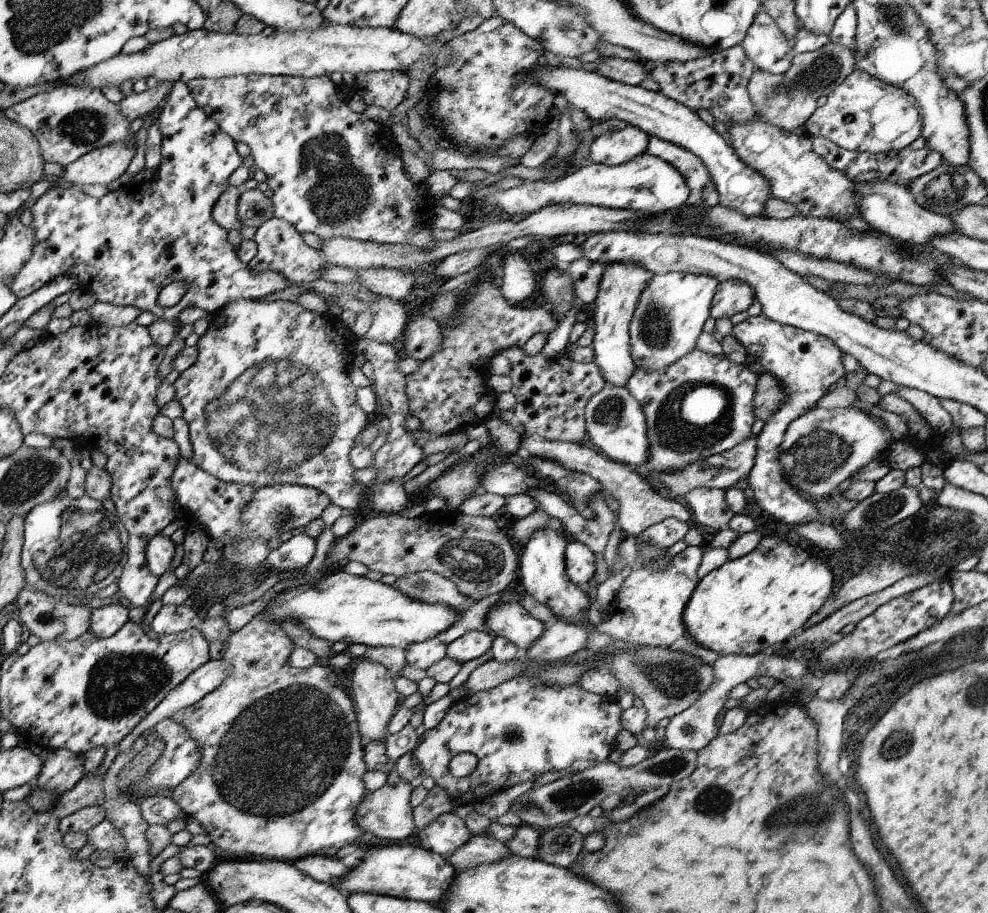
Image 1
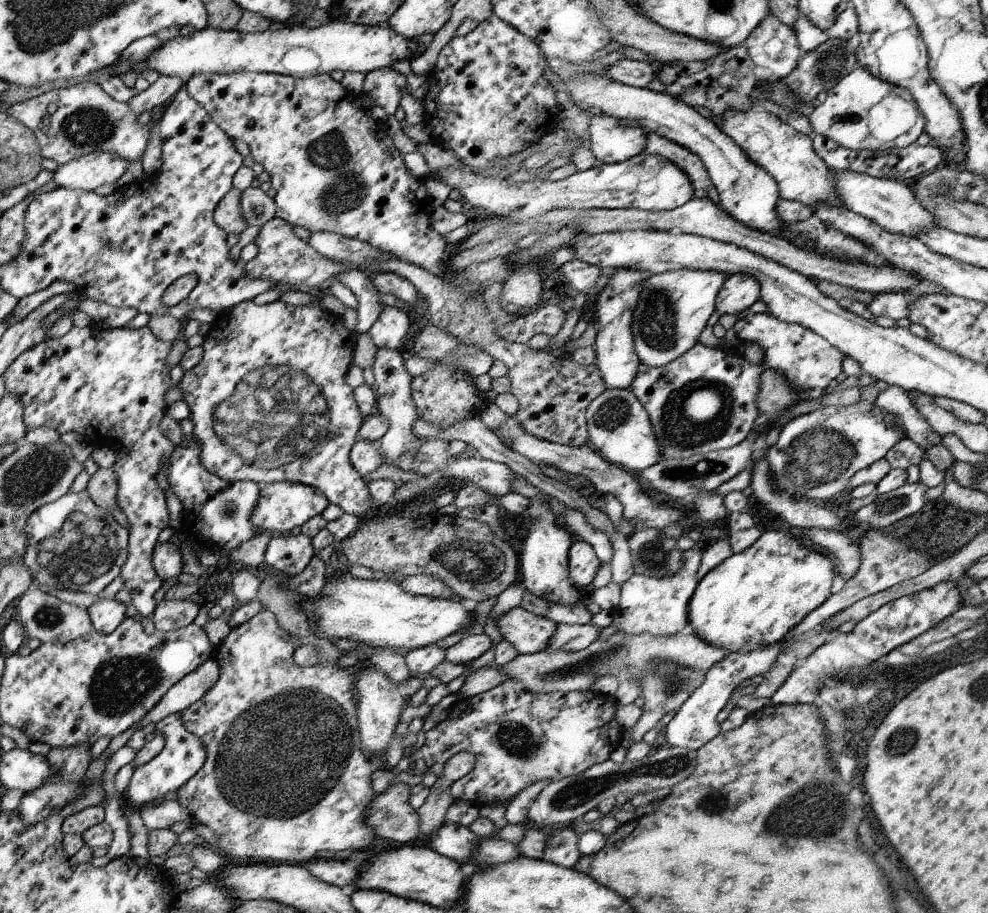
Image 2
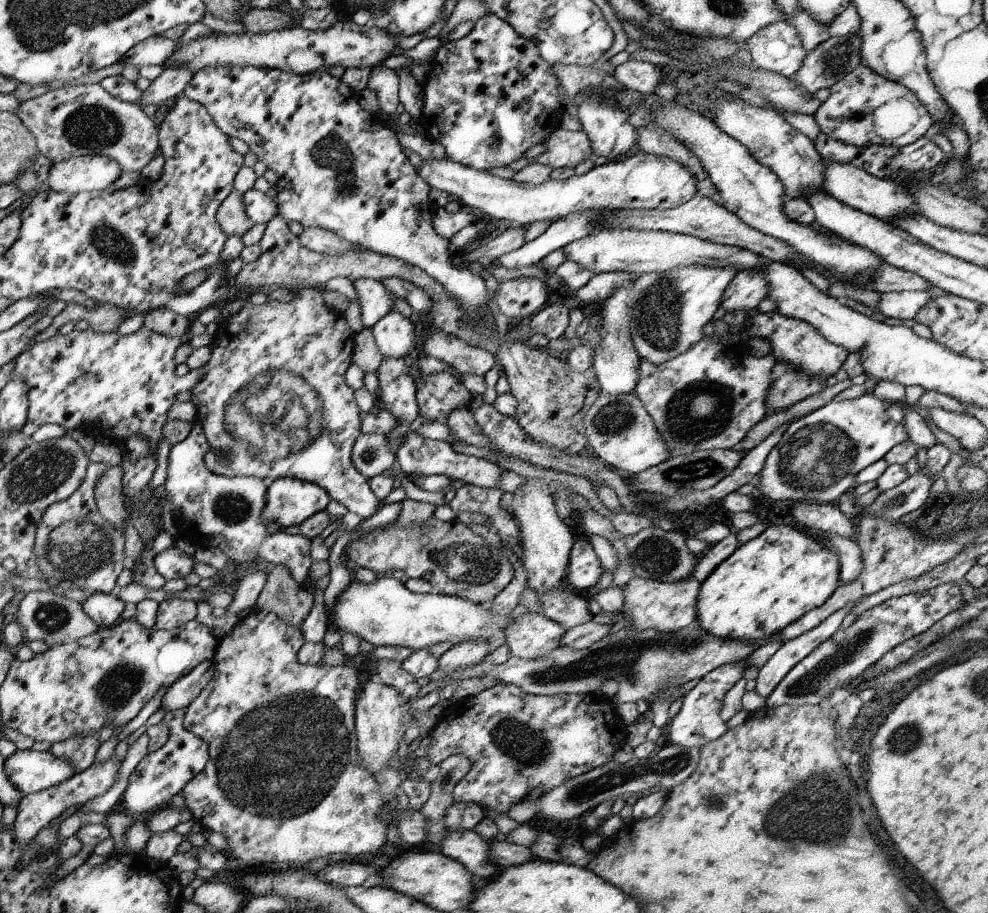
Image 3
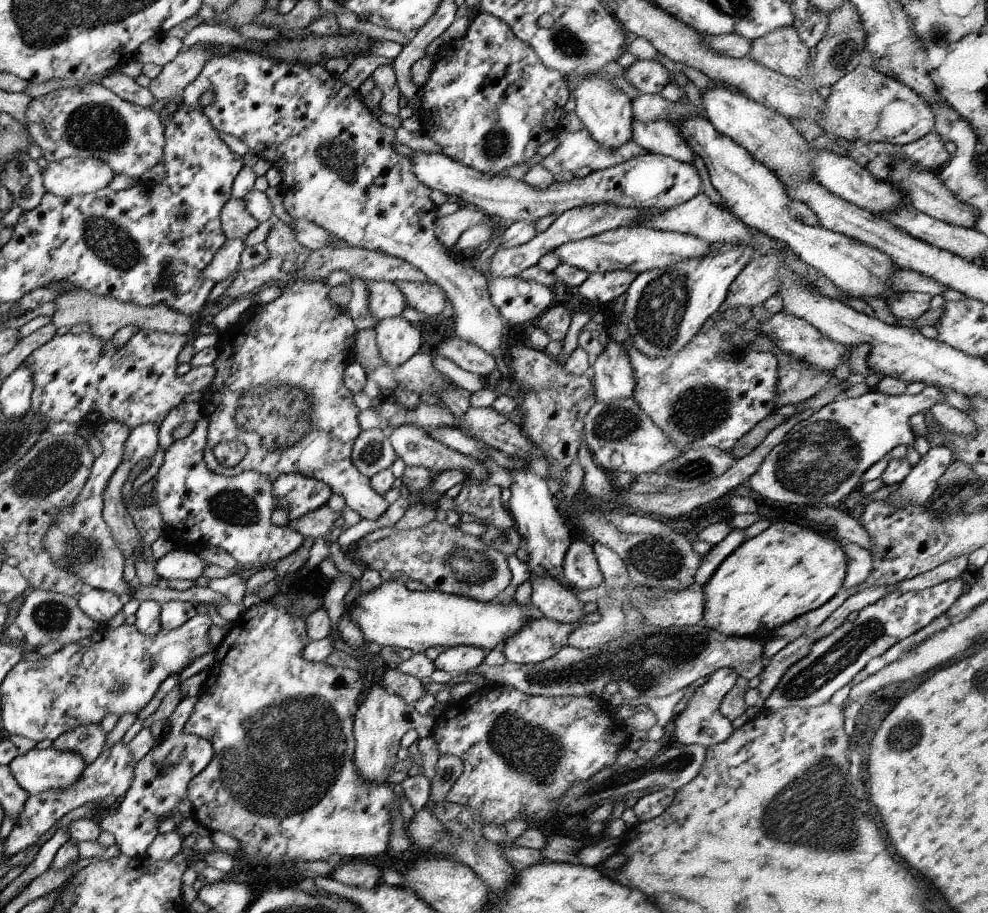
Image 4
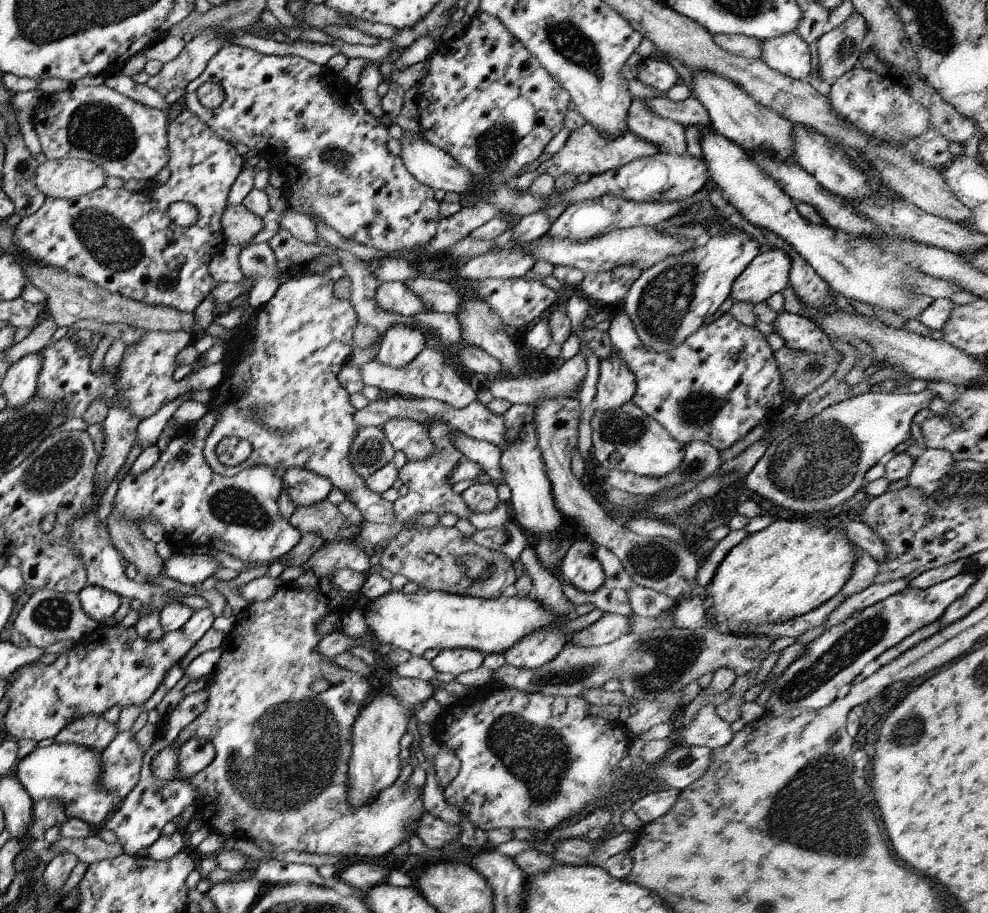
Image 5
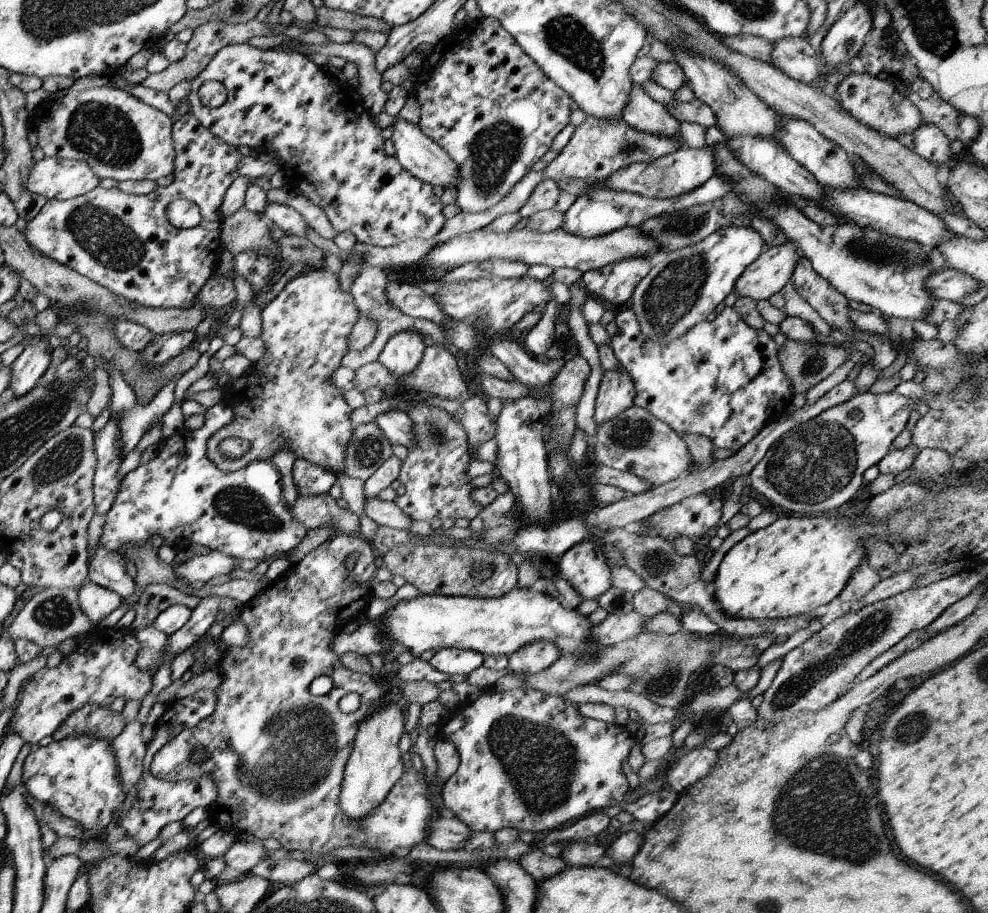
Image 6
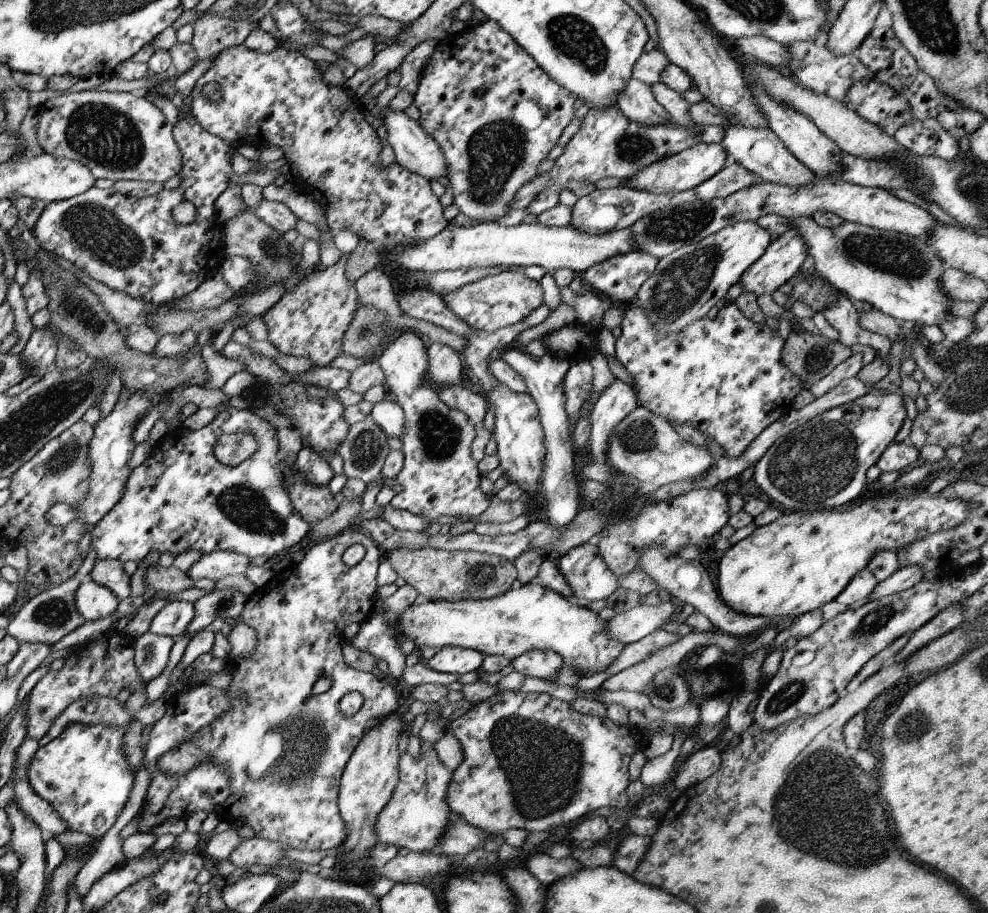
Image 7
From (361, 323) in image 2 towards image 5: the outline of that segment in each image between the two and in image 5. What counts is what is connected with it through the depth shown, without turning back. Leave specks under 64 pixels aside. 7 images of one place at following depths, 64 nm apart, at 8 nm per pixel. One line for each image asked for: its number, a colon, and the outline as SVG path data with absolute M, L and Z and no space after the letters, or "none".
3: M359 278L357 282L353 282L353 292L359 298L361 322L365 328L375 326L377 320L387 316L389 312L395 312L393 310L395 294L389 288L385 288L383 282Z
4: M367 282L369 312L381 322L385 318L401 318L405 308L411 308L405 294L393 282Z
5: M383 282L375 292L375 300L379 308L395 312L397 316L415 318L417 314L433 314L425 308L423 300L415 296L403 282Z

